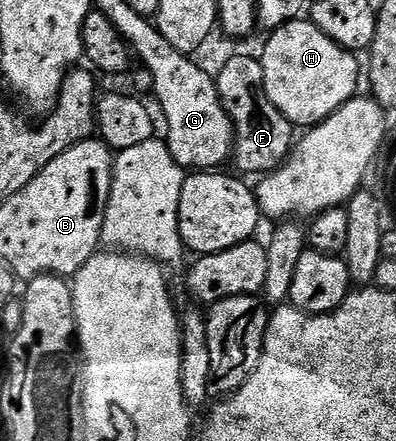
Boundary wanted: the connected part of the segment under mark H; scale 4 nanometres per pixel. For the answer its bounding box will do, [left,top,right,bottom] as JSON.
[259,20,363,128]

